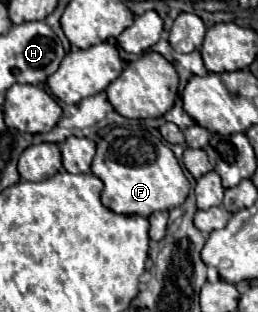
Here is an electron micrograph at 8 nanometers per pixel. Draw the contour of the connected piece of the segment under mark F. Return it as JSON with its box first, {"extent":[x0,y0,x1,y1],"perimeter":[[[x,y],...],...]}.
{"extent":[91,127,189,217],"perimeter":[[[113,127],[105,137],[101,137],[97,141],[97,155],[91,163],[91,171],[105,185],[103,193],[101,193],[103,205],[107,209],[111,209],[113,213],[121,213],[121,215],[149,217],[155,211],[169,211],[173,207],[179,207],[189,193],[189,181],[187,181],[177,157],[169,149],[169,145],[165,141],[153,137],[149,131],[143,131],[143,129]]]}

